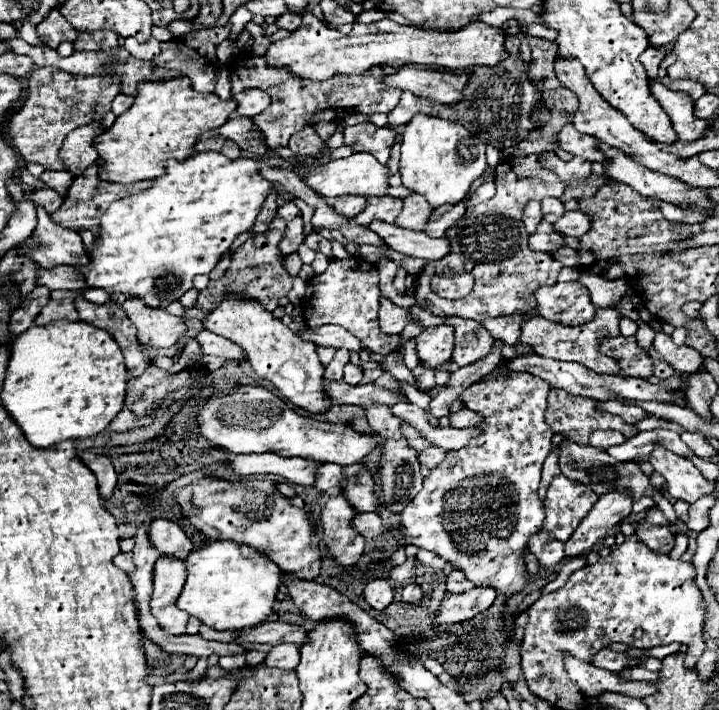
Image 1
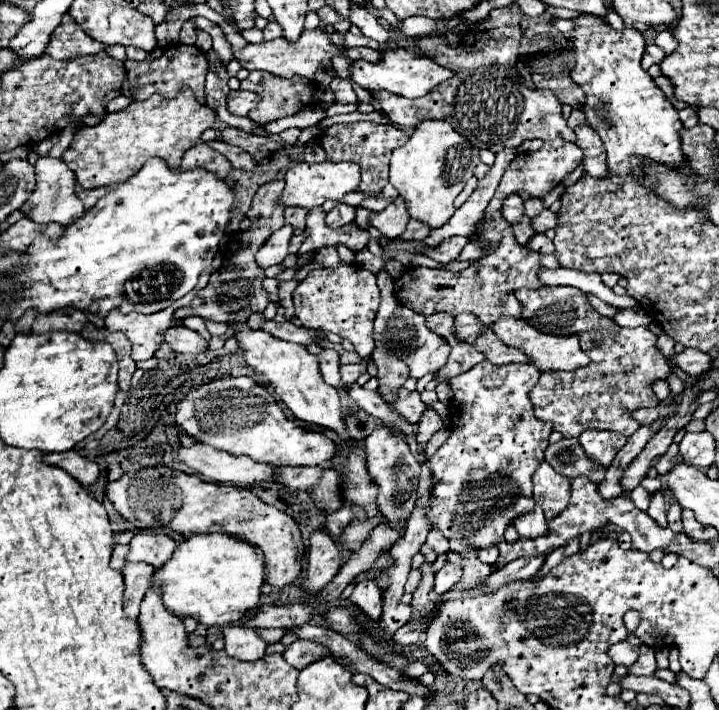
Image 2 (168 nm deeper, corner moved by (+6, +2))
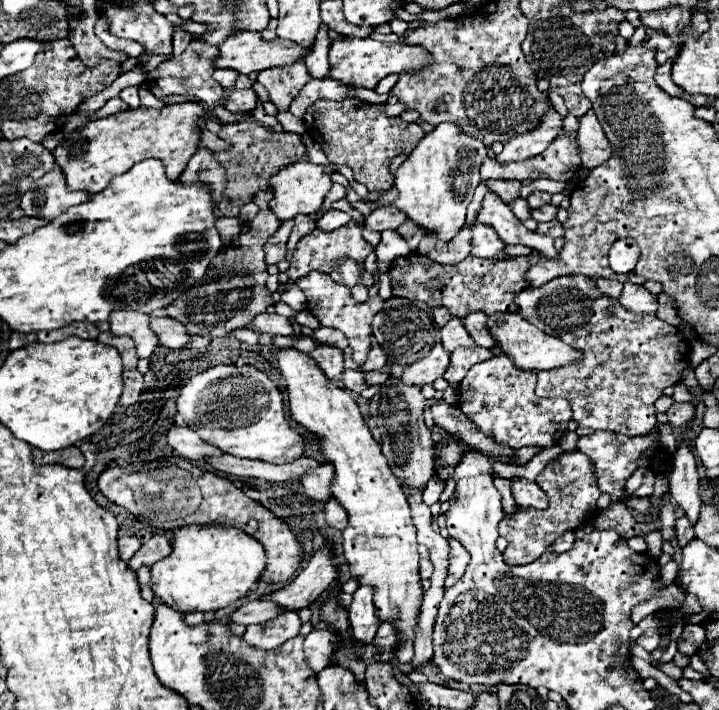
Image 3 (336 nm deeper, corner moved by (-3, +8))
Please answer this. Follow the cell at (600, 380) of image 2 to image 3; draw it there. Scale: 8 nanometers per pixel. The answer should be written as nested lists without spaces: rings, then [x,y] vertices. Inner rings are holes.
[[[568,275],[556,277],[542,287],[528,287],[516,297],[518,313],[532,325],[536,325],[546,335],[558,337],[570,347],[582,351],[582,359],[558,369],[538,371],[538,397],[566,397],[572,403],[572,417],[578,423],[578,435],[590,435],[592,431],[606,429],[624,435],[646,435],[656,427],[656,409],[654,403],[662,391],[670,385],[676,385],[682,379],[682,371],[690,363],[690,343],[684,341],[684,335],[678,327],[672,327],[658,319],[656,315],[646,313],[628,313],[618,301],[612,301],[596,289],[594,279],[586,275]]]

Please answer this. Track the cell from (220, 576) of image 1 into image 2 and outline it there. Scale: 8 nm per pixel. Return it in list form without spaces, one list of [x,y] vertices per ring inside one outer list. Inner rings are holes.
[[[225,533],[191,535],[183,543],[179,543],[173,557],[155,573],[157,579],[163,581],[161,599],[167,611],[175,613],[177,617],[193,617],[205,627],[229,625],[257,607],[261,597],[261,585],[265,583],[265,555],[263,551],[259,551],[259,547]]]

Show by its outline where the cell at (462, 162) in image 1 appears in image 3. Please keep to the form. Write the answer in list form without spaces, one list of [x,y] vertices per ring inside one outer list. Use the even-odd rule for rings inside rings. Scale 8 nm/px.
[[[440,123],[416,145],[408,161],[398,167],[394,183],[398,199],[392,205],[426,233],[436,233],[444,243],[452,241],[466,221],[466,207],[480,183],[478,167],[484,157],[486,147],[482,141],[464,135],[454,123]]]

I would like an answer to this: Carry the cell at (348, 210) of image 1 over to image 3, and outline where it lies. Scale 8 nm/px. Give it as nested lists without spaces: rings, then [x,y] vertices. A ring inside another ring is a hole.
[[[330,209],[330,211],[324,213],[324,217],[316,223],[316,227],[322,229],[322,231],[334,231],[334,229],[346,225],[348,221],[350,221],[350,215],[348,215],[348,213],[342,213],[342,211]]]

